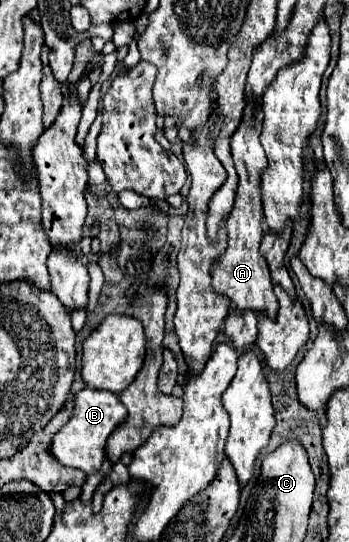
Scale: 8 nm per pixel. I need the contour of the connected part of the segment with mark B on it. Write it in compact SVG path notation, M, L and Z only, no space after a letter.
M90 387L82 389L78 395L74 395L72 417L52 439L54 457L66 467L76 467L90 475L102 465L106 441L114 433L114 429L126 421L126 417L128 417L128 411L116 393L102 391L102 389L90 389Z

